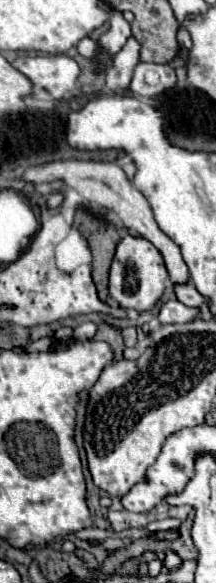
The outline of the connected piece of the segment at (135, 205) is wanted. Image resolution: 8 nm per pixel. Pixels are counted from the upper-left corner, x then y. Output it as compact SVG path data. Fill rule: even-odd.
M67 160L67 162L51 162L51 164L45 164L45 166L39 166L39 168L27 168L19 176L25 182L31 182L31 184L39 184L39 182L51 184L55 180L63 180L69 188L77 190L87 202L93 202L93 204L99 204L99 206L107 208L117 224L121 224L123 228L127 228L131 232L141 234L143 238L147 238L161 252L161 256L165 260L165 266L167 266L167 272L171 276L171 282L175 282L175 284L189 282L189 270L187 270L187 264L181 258L179 246L159 230L157 222L153 220L153 212L151 212L149 202L131 184L127 174L117 164L113 164L113 162L93 162L93 160L89 160L89 162Z

